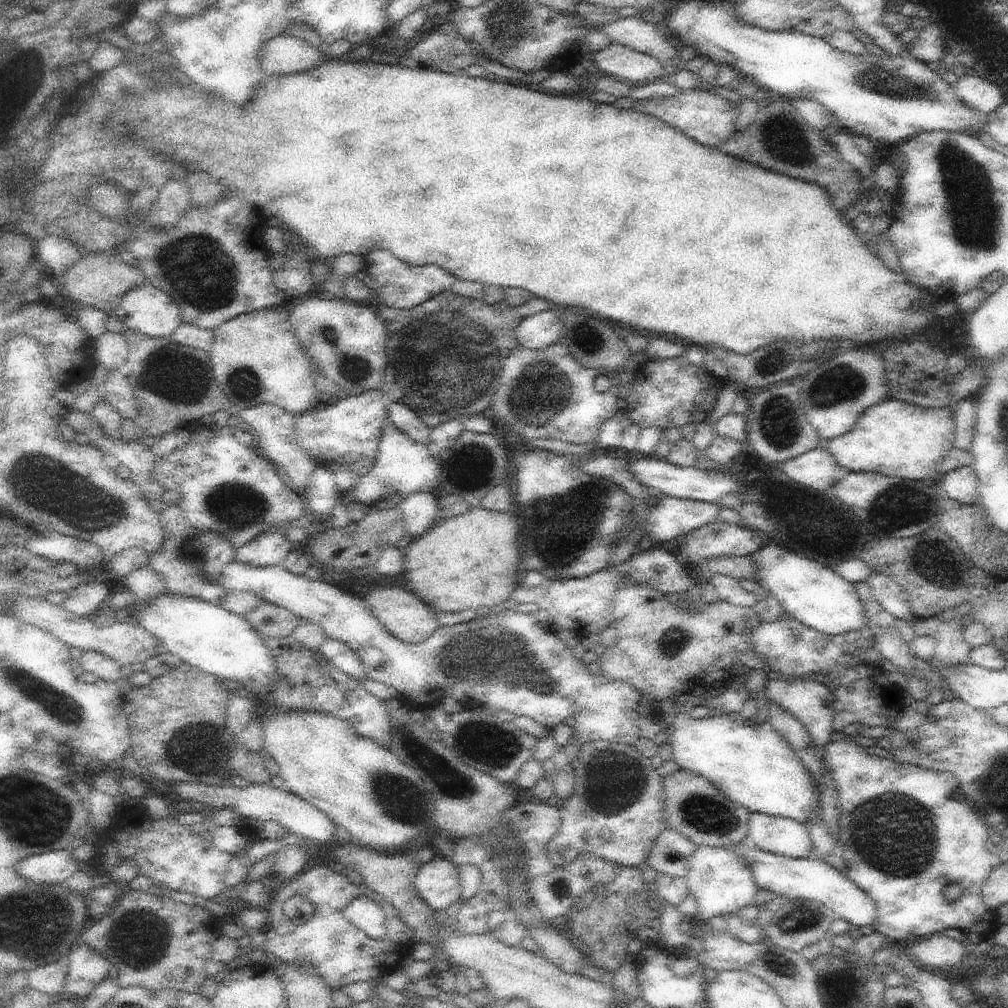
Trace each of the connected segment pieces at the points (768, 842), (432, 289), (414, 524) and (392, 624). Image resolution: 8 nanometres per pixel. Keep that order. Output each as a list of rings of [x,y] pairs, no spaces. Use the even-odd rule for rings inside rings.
[[[752,812],[747,836],[760,850],[786,857],[811,858],[815,850],[807,826],[787,817]]]
[[[375,249],[364,256],[364,269],[376,282],[376,296],[386,306],[411,310],[446,292],[454,284],[455,277],[435,265],[410,265],[396,258],[390,250]]]
[[[412,492],[398,508],[402,510],[408,540],[425,534],[440,522],[439,496],[432,492]]]
[[[375,586],[370,588],[363,599],[366,606],[372,610],[372,614],[378,618],[378,622],[402,642],[414,645],[425,642],[440,626],[434,608],[422,602],[413,590],[409,592],[396,586],[391,588]]]

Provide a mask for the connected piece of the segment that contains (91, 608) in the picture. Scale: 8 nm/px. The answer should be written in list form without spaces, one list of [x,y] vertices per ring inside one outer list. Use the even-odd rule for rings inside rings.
[[[92,580],[70,590],[62,607],[78,617],[91,617],[108,604],[109,594],[110,590],[101,580]]]

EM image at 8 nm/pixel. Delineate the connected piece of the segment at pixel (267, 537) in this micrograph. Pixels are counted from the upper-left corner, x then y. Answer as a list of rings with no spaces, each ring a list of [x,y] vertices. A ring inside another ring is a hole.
[[[286,529],[260,534],[236,552],[234,560],[250,566],[278,566],[285,562],[293,545],[287,538]]]

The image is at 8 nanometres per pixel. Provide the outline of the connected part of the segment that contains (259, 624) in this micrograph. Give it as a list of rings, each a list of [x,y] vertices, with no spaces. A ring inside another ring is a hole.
[[[263,601],[258,608],[245,617],[260,636],[267,638],[288,638],[300,624],[296,614],[282,606]]]

